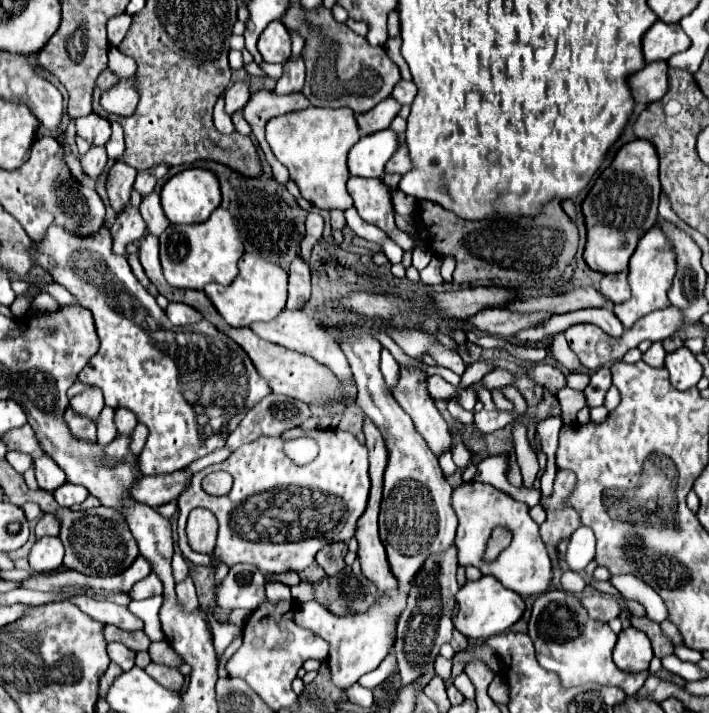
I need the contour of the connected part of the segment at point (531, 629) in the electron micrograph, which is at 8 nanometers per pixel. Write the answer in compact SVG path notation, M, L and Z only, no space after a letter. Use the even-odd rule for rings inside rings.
M548 589L548 593L540 593L536 597L530 625L528 625L528 635L534 641L538 663L544 669L556 673L564 689L578 687L584 683L598 683L598 685L618 687L626 695L634 695L644 685L646 677L650 675L649 671L632 675L632 673L620 671L614 665L612 649L614 649L616 635L612 633L608 623L590 619L580 599L568 591Z

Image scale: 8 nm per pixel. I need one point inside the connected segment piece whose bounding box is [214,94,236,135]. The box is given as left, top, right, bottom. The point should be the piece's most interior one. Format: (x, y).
(222, 122)

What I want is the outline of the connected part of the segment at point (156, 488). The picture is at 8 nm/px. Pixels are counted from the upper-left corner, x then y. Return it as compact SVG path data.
M188 469L176 471L172 475L150 475L136 481L132 487L132 497L150 507L160 507L170 501L176 501L180 493L188 487L192 473Z

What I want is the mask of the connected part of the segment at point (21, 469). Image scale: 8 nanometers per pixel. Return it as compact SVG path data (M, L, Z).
M8 451L6 461L8 461L18 473L26 473L26 471L34 465L34 457L24 455L24 453L20 453L20 451Z

